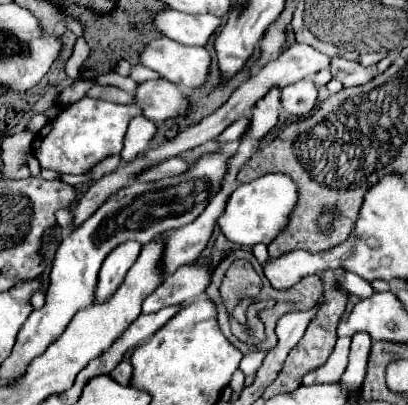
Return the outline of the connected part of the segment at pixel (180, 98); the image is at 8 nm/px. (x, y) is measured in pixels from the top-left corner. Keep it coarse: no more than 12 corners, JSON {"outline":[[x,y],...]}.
{"outline":[[163,78],[139,84],[135,102],[153,122],[187,116],[187,96]]}

